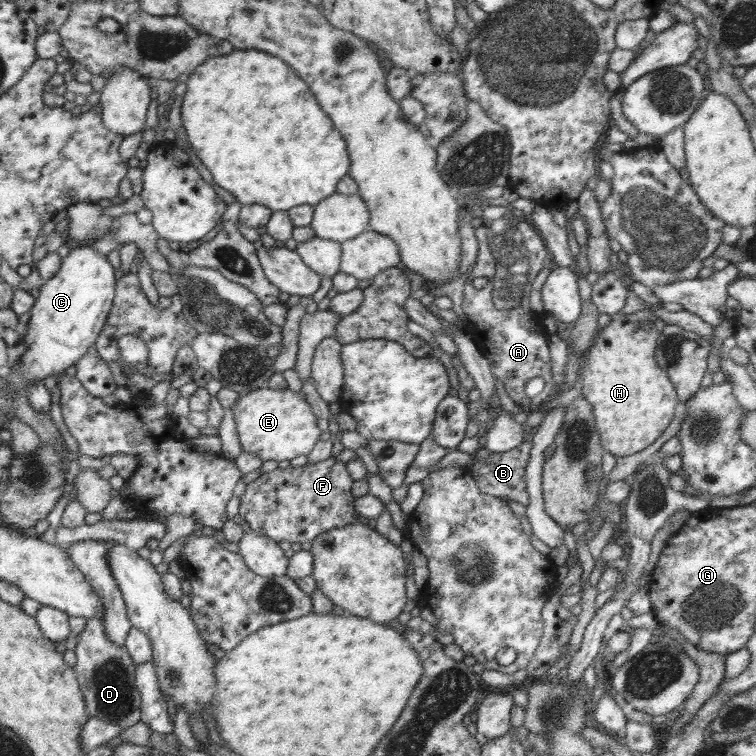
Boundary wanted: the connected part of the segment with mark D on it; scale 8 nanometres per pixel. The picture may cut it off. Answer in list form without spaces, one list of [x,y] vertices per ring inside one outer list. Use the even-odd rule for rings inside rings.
[[[88,618],[86,627],[76,636],[78,644],[76,650],[75,671],[80,691],[84,695],[87,714],[90,717],[100,718],[104,721],[114,721],[117,726],[122,726],[125,730],[141,720],[141,694],[135,685],[135,673],[137,664],[133,662],[130,653],[125,646],[117,646],[109,640],[104,624],[97,618]]]

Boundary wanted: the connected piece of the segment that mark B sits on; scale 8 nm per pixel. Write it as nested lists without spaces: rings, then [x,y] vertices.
[[[524,440],[512,450],[490,453],[486,460],[475,458],[468,467],[478,490],[503,501],[514,500],[524,508],[528,506],[524,475],[531,448],[532,443]]]

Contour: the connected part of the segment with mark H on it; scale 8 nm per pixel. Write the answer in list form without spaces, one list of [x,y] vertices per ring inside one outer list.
[[[646,309],[614,317],[596,334],[586,353],[581,393],[592,404],[601,445],[615,457],[648,448],[681,410],[676,387],[654,358],[658,336],[666,325]]]

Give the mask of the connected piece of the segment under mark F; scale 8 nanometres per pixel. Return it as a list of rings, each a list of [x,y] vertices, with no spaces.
[[[336,457],[316,463],[306,463],[304,466],[276,468],[272,472],[261,473],[254,481],[246,485],[246,490],[239,497],[239,515],[248,522],[251,531],[262,533],[276,541],[308,542],[314,540],[319,534],[335,528],[342,528],[354,520],[355,502],[350,491],[355,480],[350,477],[346,463],[340,462]]]

